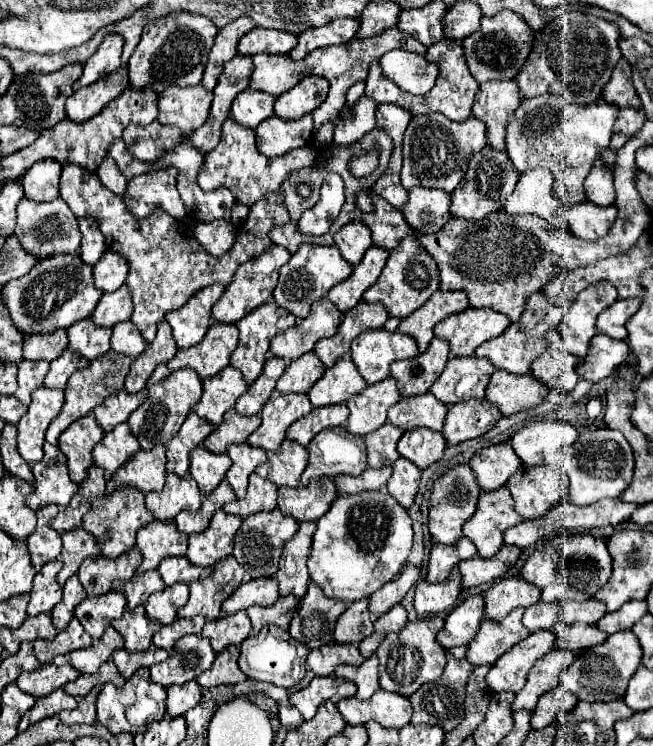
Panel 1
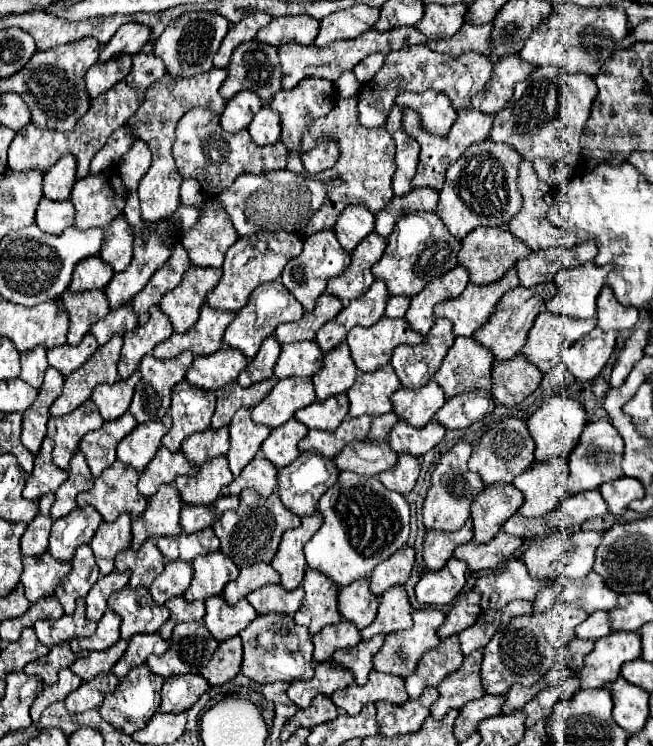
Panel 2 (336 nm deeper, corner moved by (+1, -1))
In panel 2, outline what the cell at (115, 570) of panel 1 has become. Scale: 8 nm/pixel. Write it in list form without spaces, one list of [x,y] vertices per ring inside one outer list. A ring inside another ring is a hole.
[[[123,514],[119,516],[119,520],[107,524],[101,522],[101,526],[97,528],[93,540],[91,540],[91,548],[97,560],[97,566],[101,570],[101,574],[109,574],[113,572],[113,558],[127,550],[131,544],[131,516]]]

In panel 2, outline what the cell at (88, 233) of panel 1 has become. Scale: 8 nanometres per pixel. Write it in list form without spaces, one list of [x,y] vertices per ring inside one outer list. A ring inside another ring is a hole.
[[[117,168],[77,180],[71,190],[71,202],[77,210],[75,226],[83,230],[109,226],[121,214],[119,208],[125,208],[125,200],[127,190],[121,184]]]

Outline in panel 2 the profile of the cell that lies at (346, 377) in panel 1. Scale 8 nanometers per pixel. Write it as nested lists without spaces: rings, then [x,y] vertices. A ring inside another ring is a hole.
[[[347,342],[339,344],[333,352],[325,356],[323,368],[311,378],[317,398],[327,400],[333,394],[347,392],[357,378],[357,366],[351,358],[351,350]]]

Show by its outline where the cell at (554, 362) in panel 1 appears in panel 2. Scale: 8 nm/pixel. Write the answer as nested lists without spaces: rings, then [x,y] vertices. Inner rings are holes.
[[[543,310],[533,328],[529,330],[523,354],[531,364],[535,364],[543,374],[561,362],[561,352],[569,348],[583,334],[593,330],[593,320],[567,320],[567,316],[555,316]]]

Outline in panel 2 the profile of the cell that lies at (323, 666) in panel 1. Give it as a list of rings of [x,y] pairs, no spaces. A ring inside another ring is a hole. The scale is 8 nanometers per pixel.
[[[341,620],[339,624],[323,628],[319,634],[313,636],[313,658],[315,662],[327,662],[331,660],[333,652],[339,648],[351,648],[361,642],[359,630],[349,620]]]

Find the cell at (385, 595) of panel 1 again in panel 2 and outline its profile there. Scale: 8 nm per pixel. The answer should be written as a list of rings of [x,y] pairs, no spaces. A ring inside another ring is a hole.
[[[409,546],[401,548],[399,552],[395,552],[395,556],[391,556],[391,560],[385,560],[383,564],[379,564],[379,568],[375,568],[375,572],[369,578],[371,592],[379,598],[385,590],[393,586],[403,586],[411,576],[413,564],[415,564],[413,548]]]

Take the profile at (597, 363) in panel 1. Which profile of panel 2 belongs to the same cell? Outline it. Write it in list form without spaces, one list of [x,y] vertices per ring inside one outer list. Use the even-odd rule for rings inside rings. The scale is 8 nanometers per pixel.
[[[595,326],[563,352],[563,364],[581,382],[597,378],[615,350],[615,338],[617,332],[603,332]]]

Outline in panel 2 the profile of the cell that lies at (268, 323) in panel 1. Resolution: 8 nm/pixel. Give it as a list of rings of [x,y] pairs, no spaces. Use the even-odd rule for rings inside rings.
[[[281,280],[267,282],[267,284],[261,284],[261,286],[257,286],[253,290],[247,306],[239,310],[237,318],[225,330],[223,344],[227,348],[241,350],[247,356],[247,360],[253,360],[257,356],[257,352],[259,352],[261,342],[265,338],[269,338],[279,324],[283,324],[283,322],[297,322],[301,318],[303,318],[303,306],[299,304],[299,300],[295,296],[291,296],[291,292],[287,292],[287,288],[283,288]]]

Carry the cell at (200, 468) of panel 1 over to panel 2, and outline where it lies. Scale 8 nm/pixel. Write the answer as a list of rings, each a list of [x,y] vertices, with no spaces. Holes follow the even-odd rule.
[[[209,428],[207,432],[189,436],[189,440],[183,442],[183,454],[187,456],[189,462],[195,464],[195,468],[201,468],[213,458],[225,456],[227,448],[229,448],[229,428],[219,428],[219,432]]]

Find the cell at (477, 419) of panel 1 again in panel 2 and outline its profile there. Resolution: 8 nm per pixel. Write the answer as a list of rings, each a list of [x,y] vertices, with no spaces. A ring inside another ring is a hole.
[[[467,392],[449,398],[433,418],[449,430],[461,430],[479,422],[493,410],[495,400],[491,392]]]

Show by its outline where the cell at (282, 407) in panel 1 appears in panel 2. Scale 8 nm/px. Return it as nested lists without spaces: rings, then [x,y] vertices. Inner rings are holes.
[[[283,378],[277,380],[267,398],[263,398],[253,410],[251,418],[255,424],[267,424],[269,428],[285,424],[293,414],[317,400],[311,380]]]

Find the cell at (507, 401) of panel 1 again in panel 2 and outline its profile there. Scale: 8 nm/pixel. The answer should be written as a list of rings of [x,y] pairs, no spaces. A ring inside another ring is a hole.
[[[519,354],[511,362],[495,362],[491,378],[491,394],[495,402],[509,408],[531,396],[539,388],[543,374],[533,364],[529,364],[523,354]]]

